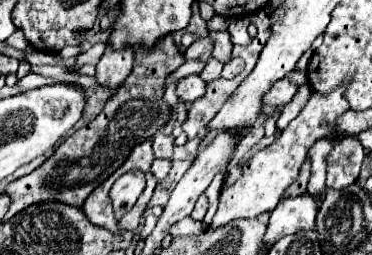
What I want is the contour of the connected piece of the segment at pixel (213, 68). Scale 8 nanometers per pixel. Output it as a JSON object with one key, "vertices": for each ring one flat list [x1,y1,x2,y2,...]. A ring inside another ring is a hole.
{"vertices":[[211,57,211,59,207,61,207,65,205,65,205,69,201,71,201,77,203,77,205,81,211,81,211,79,215,79,215,77,221,75,221,69,223,69,223,63]]}

